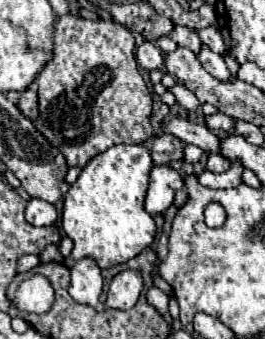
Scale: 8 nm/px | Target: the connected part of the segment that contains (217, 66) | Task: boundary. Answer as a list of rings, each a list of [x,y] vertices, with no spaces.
[[[201,46],[199,54],[197,54],[197,60],[203,64],[203,68],[205,68],[209,74],[213,74],[213,76],[219,78],[219,80],[227,80],[227,78],[231,76],[231,72],[227,70],[227,64],[225,64],[223,56],[211,52],[207,46]]]

